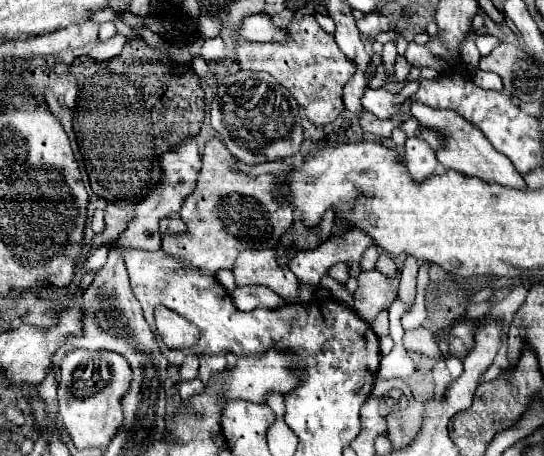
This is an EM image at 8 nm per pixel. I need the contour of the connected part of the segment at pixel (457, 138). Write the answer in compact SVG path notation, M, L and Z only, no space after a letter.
M415 102L411 106L411 116L419 120L419 124L439 130L445 134L447 144L443 150L437 152L437 160L445 170L455 170L461 172L463 176L471 176L471 178L479 178L483 182L495 182L499 186L507 186L507 188L515 188L515 190L523 190L527 188L523 176L515 170L515 166L511 164L511 160L507 156L503 156L501 152L497 152L489 140L485 140L485 136L467 120L463 120L463 116L459 116L457 112L451 110L435 110L429 106L423 106L419 102Z

